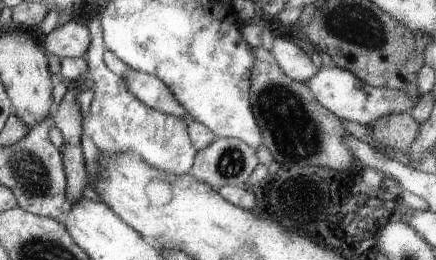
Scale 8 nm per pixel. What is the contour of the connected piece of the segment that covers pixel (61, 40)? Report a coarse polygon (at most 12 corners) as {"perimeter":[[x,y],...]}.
{"perimeter":[[72,20],[43,35],[49,54],[79,58],[91,44],[88,26]]}

